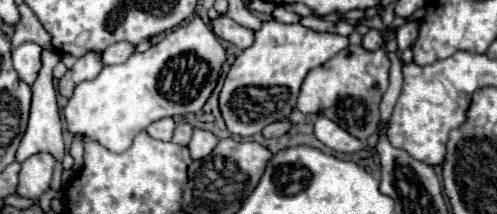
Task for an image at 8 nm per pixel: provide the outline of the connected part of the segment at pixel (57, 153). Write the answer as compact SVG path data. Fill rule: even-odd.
M44 50L42 52L42 70L36 78L36 82L32 84L32 108L30 108L30 120L28 120L28 128L26 134L20 142L20 148L16 152L16 160L24 162L26 158L38 154L38 152L50 152L56 158L56 170L54 170L54 178L52 178L52 190L62 190L62 156L64 156L64 140L62 140L62 120L60 120L60 112L58 112L58 92L54 88L54 76L52 76L52 68L58 64L60 56L52 50Z

